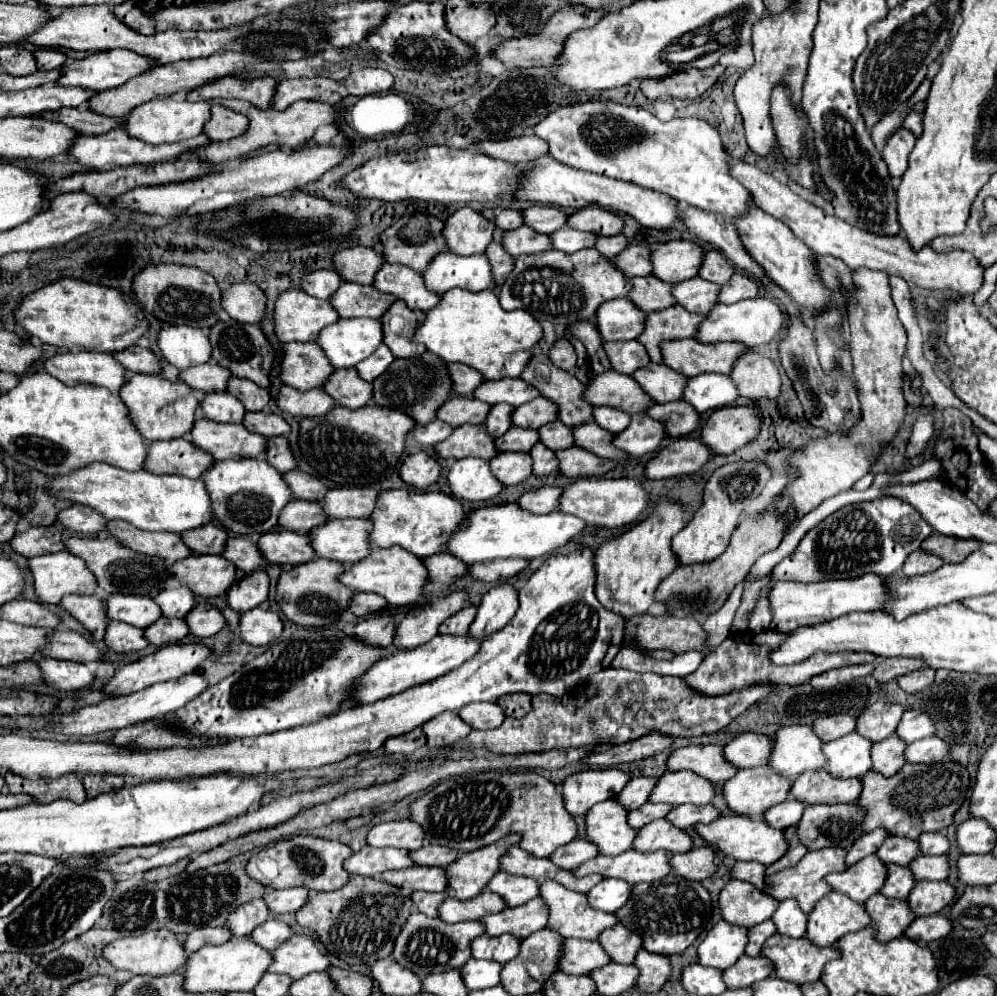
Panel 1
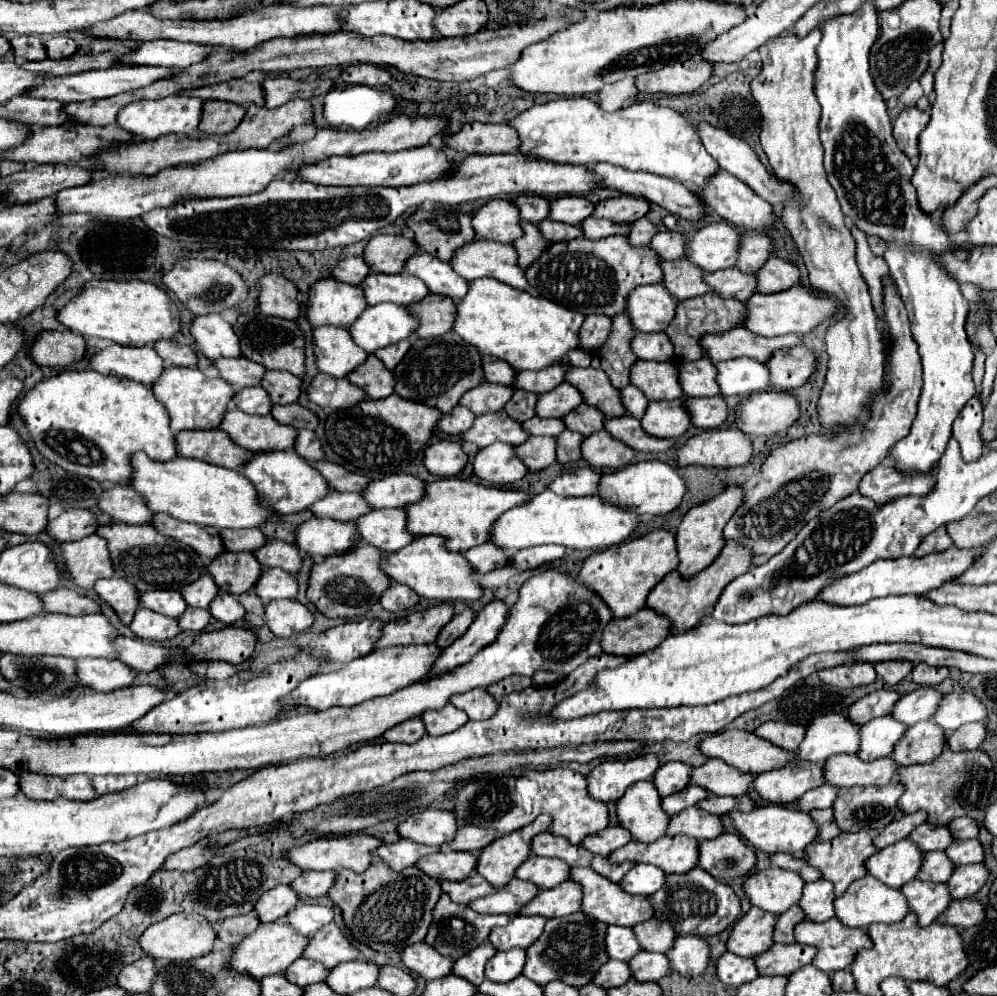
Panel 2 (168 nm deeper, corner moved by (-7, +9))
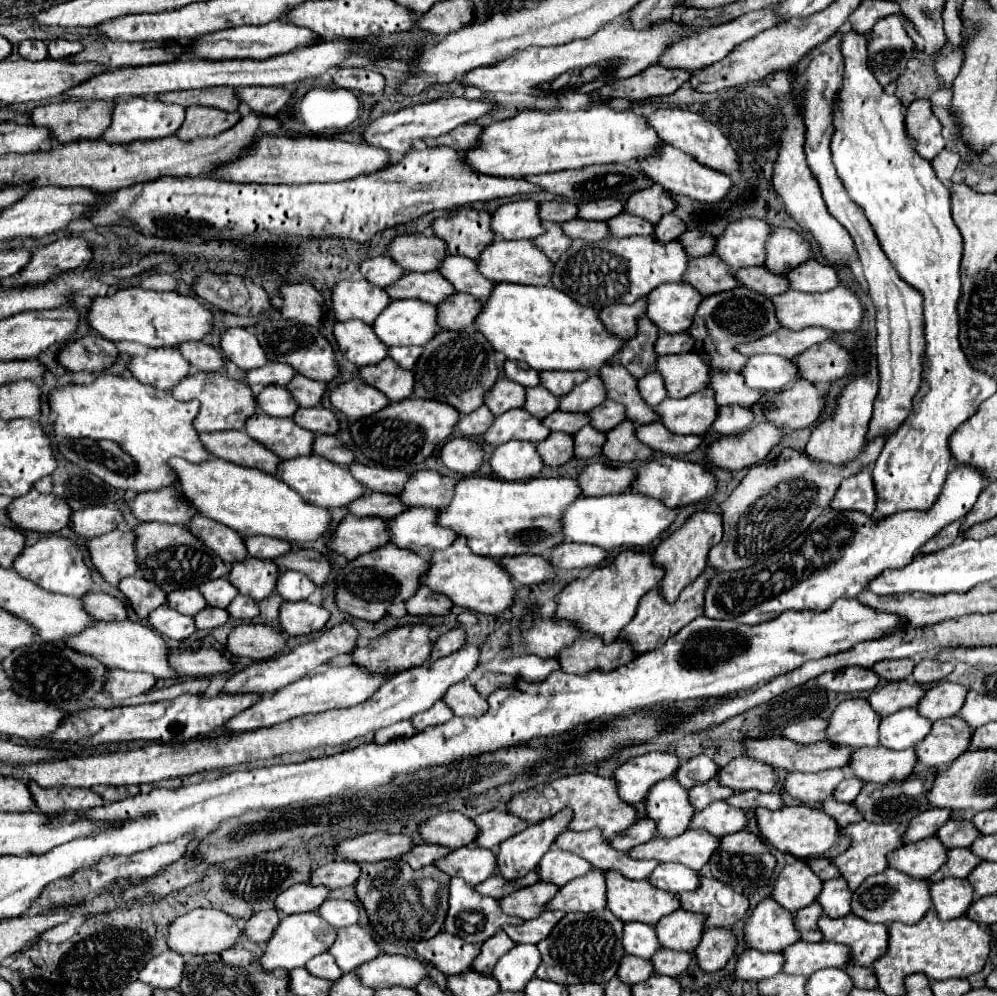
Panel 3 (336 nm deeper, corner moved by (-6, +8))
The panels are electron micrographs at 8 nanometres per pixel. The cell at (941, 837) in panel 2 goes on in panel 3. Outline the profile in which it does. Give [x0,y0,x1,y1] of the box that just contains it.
[936,821,980,849]

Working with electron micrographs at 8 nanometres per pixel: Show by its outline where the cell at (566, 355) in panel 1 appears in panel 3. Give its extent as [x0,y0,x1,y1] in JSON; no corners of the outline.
[600,299,646,341]

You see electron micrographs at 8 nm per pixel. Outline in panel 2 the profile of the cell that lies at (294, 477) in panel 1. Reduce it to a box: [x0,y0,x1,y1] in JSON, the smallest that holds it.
[315,460,371,492]

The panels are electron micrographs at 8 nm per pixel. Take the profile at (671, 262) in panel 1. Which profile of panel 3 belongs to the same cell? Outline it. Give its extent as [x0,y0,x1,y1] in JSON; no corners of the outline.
[714,217,770,269]

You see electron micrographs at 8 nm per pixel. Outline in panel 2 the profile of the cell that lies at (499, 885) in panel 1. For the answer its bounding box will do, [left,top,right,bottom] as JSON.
[517,856,571,890]

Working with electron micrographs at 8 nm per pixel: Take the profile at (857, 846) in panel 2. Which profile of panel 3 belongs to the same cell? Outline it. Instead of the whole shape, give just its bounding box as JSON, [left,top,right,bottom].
[832,821,906,891]

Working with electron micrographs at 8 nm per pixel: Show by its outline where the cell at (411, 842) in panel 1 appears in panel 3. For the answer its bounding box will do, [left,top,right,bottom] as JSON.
[418,811,478,849]

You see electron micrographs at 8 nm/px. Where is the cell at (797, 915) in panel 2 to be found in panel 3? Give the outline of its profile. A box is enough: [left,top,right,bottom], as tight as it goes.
[794,903,822,941]

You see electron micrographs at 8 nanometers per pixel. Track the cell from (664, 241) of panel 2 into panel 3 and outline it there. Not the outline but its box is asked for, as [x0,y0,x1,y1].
[676,229,714,257]

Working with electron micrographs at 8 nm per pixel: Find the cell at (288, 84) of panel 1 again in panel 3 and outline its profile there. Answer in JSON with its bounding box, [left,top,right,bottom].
[236,87,292,115]

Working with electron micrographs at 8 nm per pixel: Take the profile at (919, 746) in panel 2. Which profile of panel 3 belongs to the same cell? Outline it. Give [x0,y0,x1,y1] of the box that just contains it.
[916,717,970,769]

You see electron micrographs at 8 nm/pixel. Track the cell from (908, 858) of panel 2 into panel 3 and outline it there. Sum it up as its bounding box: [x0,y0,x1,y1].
[888,837,946,879]

